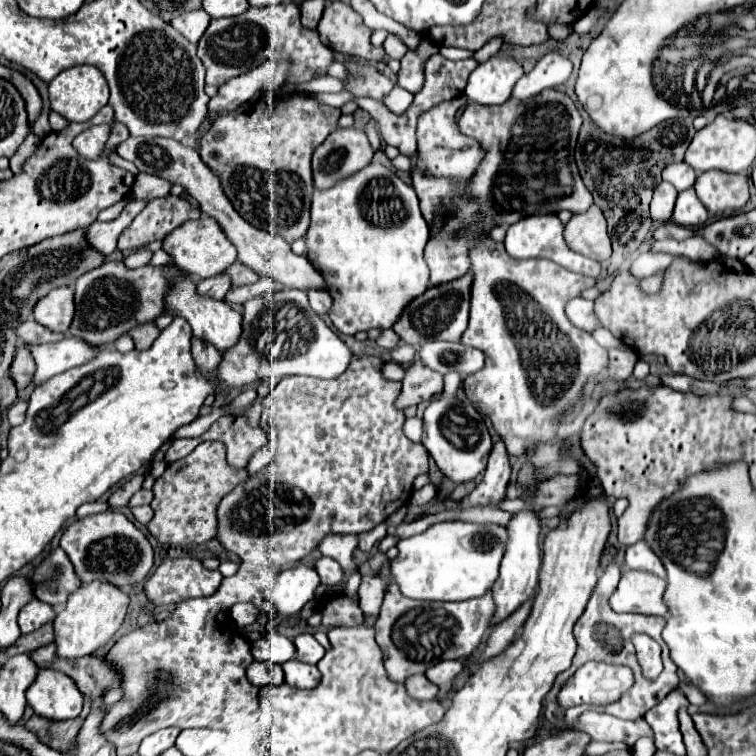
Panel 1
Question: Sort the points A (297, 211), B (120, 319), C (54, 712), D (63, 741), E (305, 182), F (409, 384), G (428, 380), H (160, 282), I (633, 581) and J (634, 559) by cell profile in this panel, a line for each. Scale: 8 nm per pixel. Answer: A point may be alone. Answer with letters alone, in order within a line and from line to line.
A E
B H
C
D
F G
I
J

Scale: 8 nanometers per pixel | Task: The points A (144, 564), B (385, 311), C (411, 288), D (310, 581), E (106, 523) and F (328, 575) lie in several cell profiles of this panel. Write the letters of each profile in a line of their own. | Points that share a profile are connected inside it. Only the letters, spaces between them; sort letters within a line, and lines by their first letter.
A E
B C
D
F

